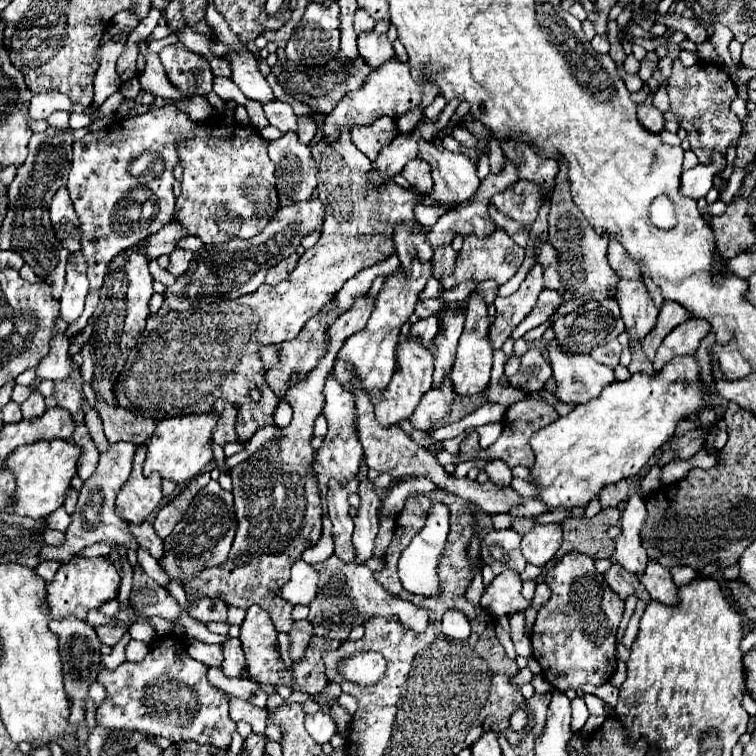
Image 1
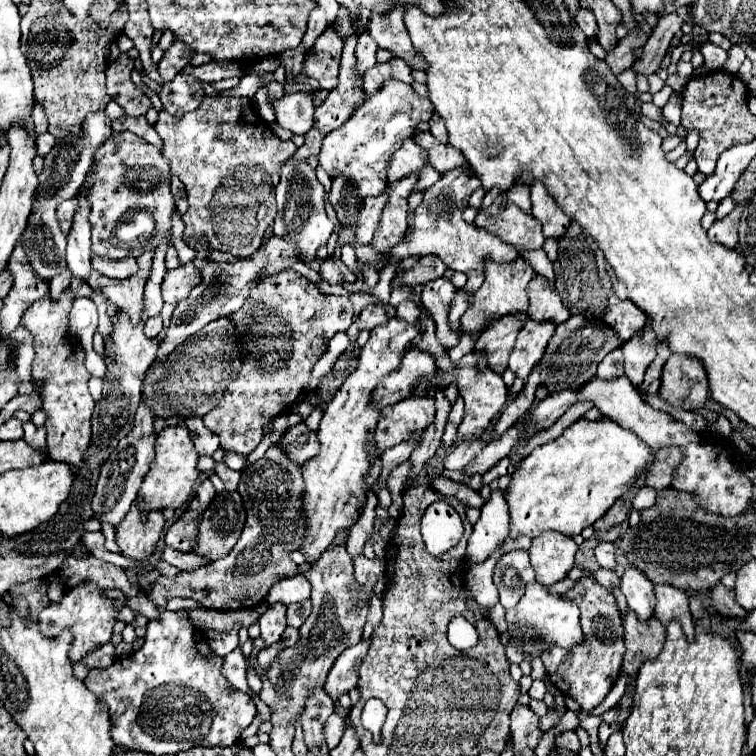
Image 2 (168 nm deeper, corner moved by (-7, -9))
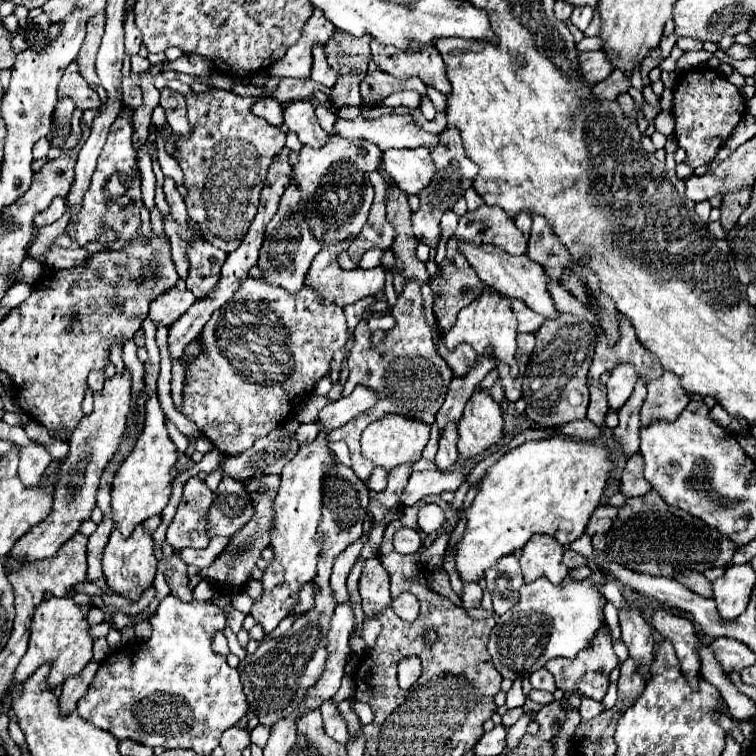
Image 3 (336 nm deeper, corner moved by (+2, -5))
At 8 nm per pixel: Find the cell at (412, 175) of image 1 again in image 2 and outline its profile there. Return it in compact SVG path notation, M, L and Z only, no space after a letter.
M406 177L388 185L388 201L382 209L382 217L370 245L374 251L388 251L404 239L408 227L408 197L414 183L414 177Z

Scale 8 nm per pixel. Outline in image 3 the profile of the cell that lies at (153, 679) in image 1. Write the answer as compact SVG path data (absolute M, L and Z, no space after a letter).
M167 595L165 599L161 599L161 603L159 603L155 615L151 615L149 625L151 625L151 637L149 637L147 641L141 641L141 643L137 643L137 645L131 645L131 647L121 647L119 653L113 651L107 659L101 661L101 667L99 667L99 671L97 671L93 683L89 685L87 693L85 693L85 695L79 699L79 703L77 703L77 711L79 711L79 715L83 715L85 719L89 719L89 721L93 721L97 727L101 727L103 731L113 733L119 741L121 741L121 739L133 739L133 741L137 741L137 743L141 743L141 745L149 745L149 747L157 747L157 745L161 745L163 749L179 749L179 747L181 747L181 749L193 749L193 751L197 751L197 753L201 753L201 755L209 755L209 753L219 745L219 739L221 739L223 731L227 731L229 727L237 725L237 721L247 713L247 699L245 699L245 695L243 695L243 685L241 685L241 681L239 681L237 669L231 669L231 667L227 665L225 655L219 655L219 653L215 653L215 651L211 649L211 635L213 635L215 631L221 631L221 629L225 627L225 611L223 611L221 607L217 607L217 605L207 603L207 601L189 601L189 603L187 603L187 601L177 599L175 595Z

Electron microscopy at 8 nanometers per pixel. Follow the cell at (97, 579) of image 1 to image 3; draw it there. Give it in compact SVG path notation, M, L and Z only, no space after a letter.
M51 597L43 601L31 619L31 637L29 637L29 649L23 655L17 671L15 671L15 683L25 681L41 663L51 665L51 673L45 687L57 687L63 683L69 675L77 675L85 663L93 657L93 637L89 633L91 625L87 623L87 615L83 609L73 601L73 597Z

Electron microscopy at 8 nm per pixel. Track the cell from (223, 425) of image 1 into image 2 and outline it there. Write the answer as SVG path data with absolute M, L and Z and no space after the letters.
M290 269L264 277L252 289L250 301L266 305L272 311L272 315L248 315L248 301L246 301L246 307L242 307L240 311L228 317L242 343L242 369L238 377L226 387L224 397L216 403L216 407L202 417L204 425L214 435L220 437L220 447L226 451L240 453L240 455L250 455L262 441L264 427L270 421L274 421L282 411L290 409L296 403L296 399L306 391L304 387L310 379L312 367L326 353L328 341L336 333L348 331L348 327L352 325L352 315L354 315L352 301L348 297L326 297L318 291L318 287L312 281L308 281L306 277Z

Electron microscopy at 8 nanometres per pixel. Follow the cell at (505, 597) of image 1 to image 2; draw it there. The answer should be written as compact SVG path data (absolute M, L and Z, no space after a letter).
M528 583L526 593L520 599L520 603L506 611L506 621L508 621L508 647L506 647L506 657L510 663L522 663L524 659L532 659L548 651L550 647L558 645L564 649L570 649L574 645L582 645L582 629L580 629L580 611L578 605L568 601L562 595L548 593L546 587L540 583Z

